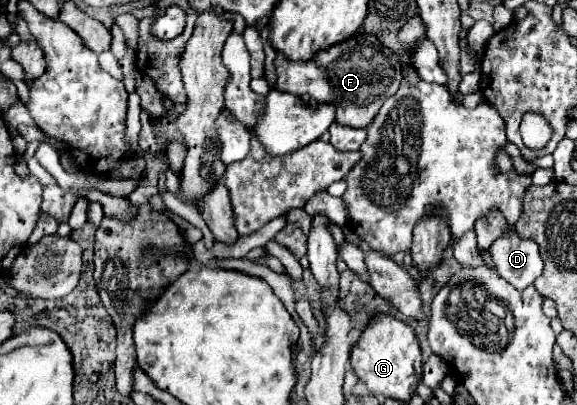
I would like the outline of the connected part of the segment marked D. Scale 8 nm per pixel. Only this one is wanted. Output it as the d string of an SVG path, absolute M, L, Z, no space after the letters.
M508 225L506 231L492 243L490 257L498 275L502 275L516 289L532 285L542 273L538 243L532 239L522 239L512 225Z

